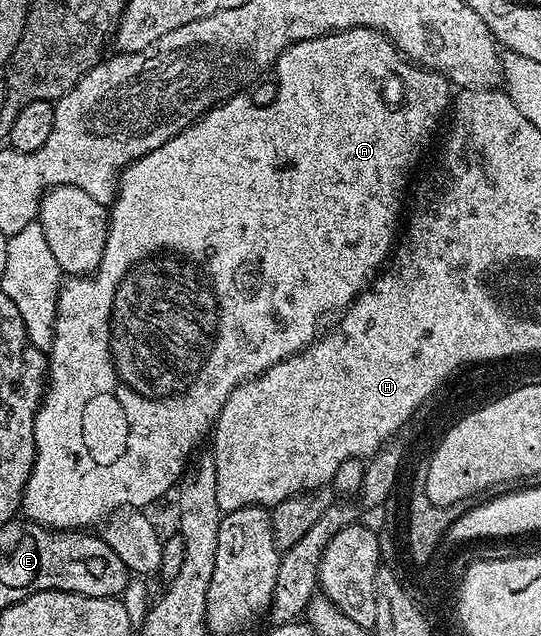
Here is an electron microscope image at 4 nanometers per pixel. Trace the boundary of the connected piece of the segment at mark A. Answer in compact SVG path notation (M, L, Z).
M349 28L348 30L338 30L332 34L322 34L320 38L313 40L301 40L293 44L274 64L273 75L275 74L276 94L272 96L271 103L268 106L258 106L251 98L246 98L246 93L240 92L232 97L226 98L224 102L213 107L209 112L205 112L189 128L177 132L173 140L165 140L161 148L153 148L145 156L135 158L126 168L123 169L123 175L119 178L119 193L115 195L114 202L109 207L109 217L107 219L107 239L105 240L105 252L101 256L101 264L96 268L95 273L90 276L71 276L66 279L59 287L59 299L57 299L57 312L55 313L55 327L53 328L53 344L47 354L47 384L45 387L45 397L39 411L35 417L35 459L29 480L23 489L23 500L21 503L21 514L28 522L35 522L39 526L47 526L51 530L78 530L84 528L95 528L104 520L111 517L116 510L124 508L147 508L150 502L155 502L158 498L163 498L167 493L176 489L183 470L187 467L189 459L200 449L203 437L210 435L215 429L215 422L221 416L221 408L225 408L225 400L243 382L248 382L251 378L256 378L258 374L263 374L270 366L293 356L298 350L304 350L306 346L311 345L320 333L319 325L323 318L330 314L338 315L347 309L354 302L362 290L366 290L375 279L375 275L383 269L385 263L390 259L393 253L393 247L397 242L397 231L401 226L401 214L399 218L399 209L404 209L405 198L403 202L403 193L407 190L407 181L411 178L411 169L419 162L419 157L423 154L423 149L427 146L427 141L435 134L435 129L439 126L442 118L448 117L449 111L453 106L453 87L448 82L444 74L438 70L427 70L424 66L417 66L414 62L407 61L395 45L387 38L387 35L381 30L370 30L369 28Z

